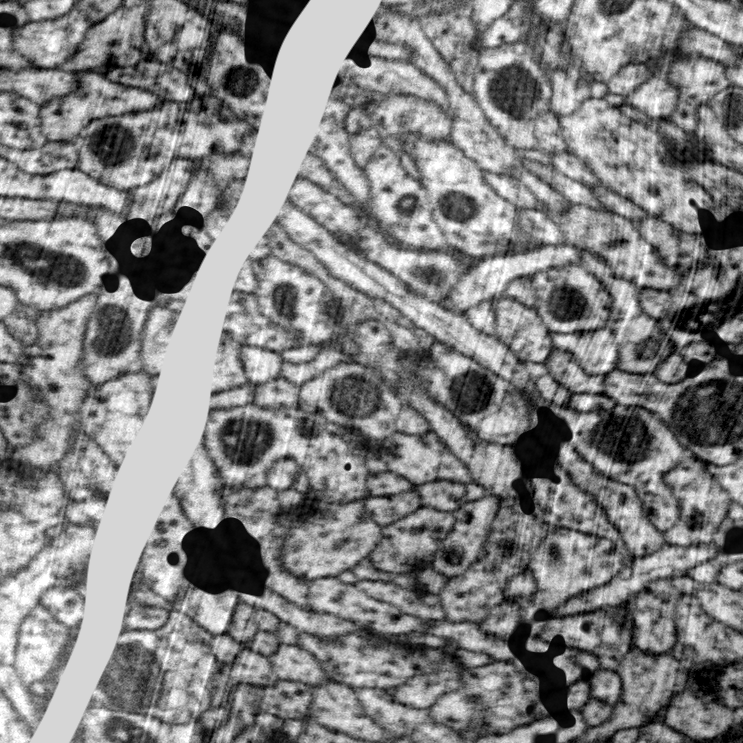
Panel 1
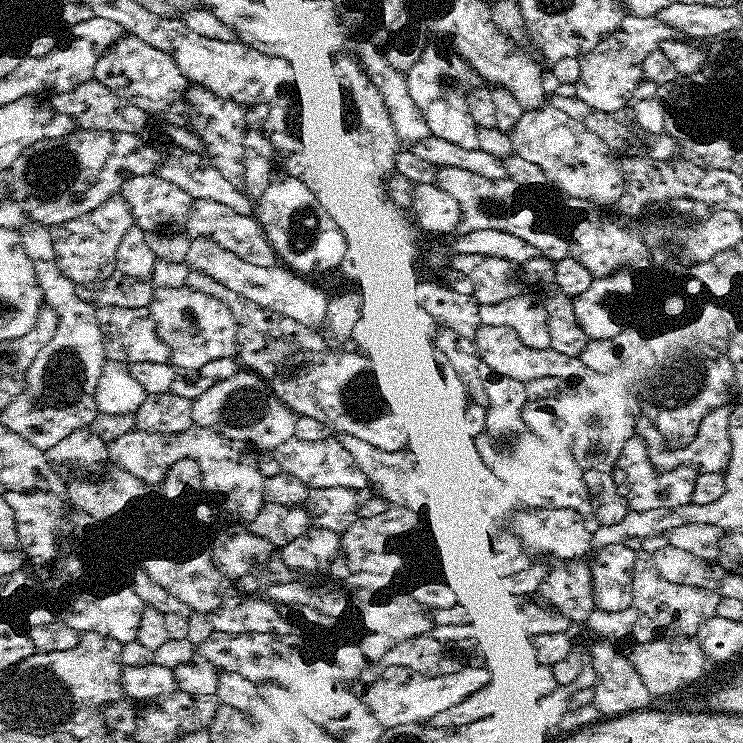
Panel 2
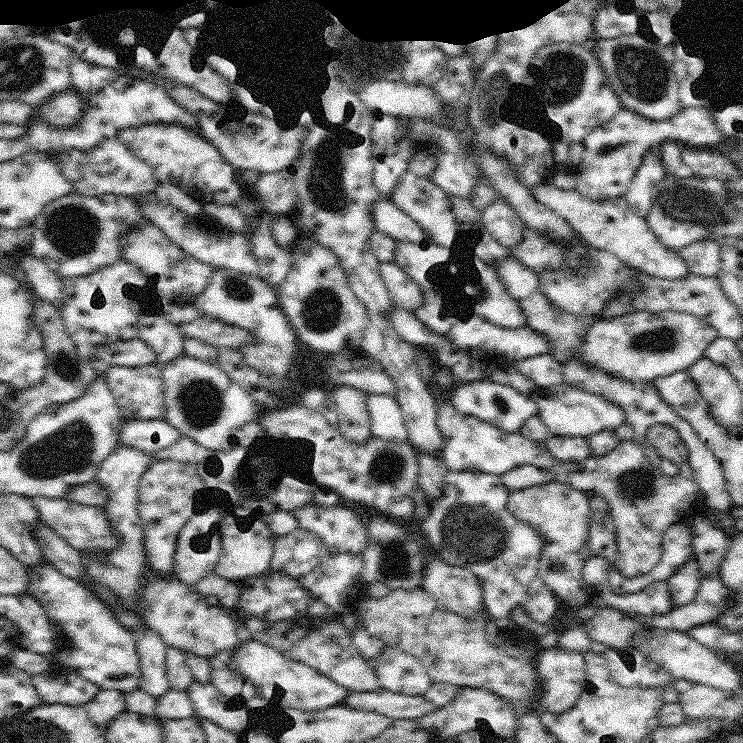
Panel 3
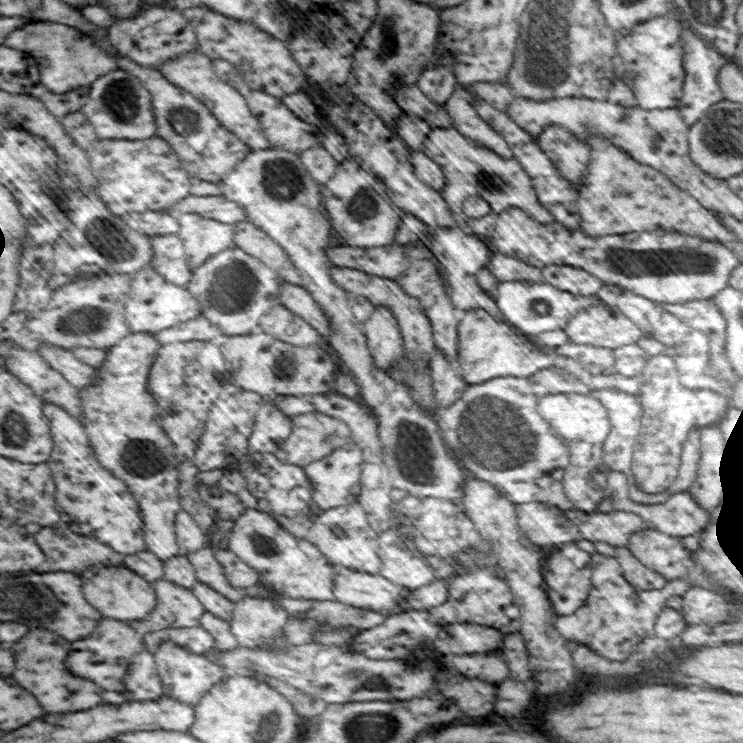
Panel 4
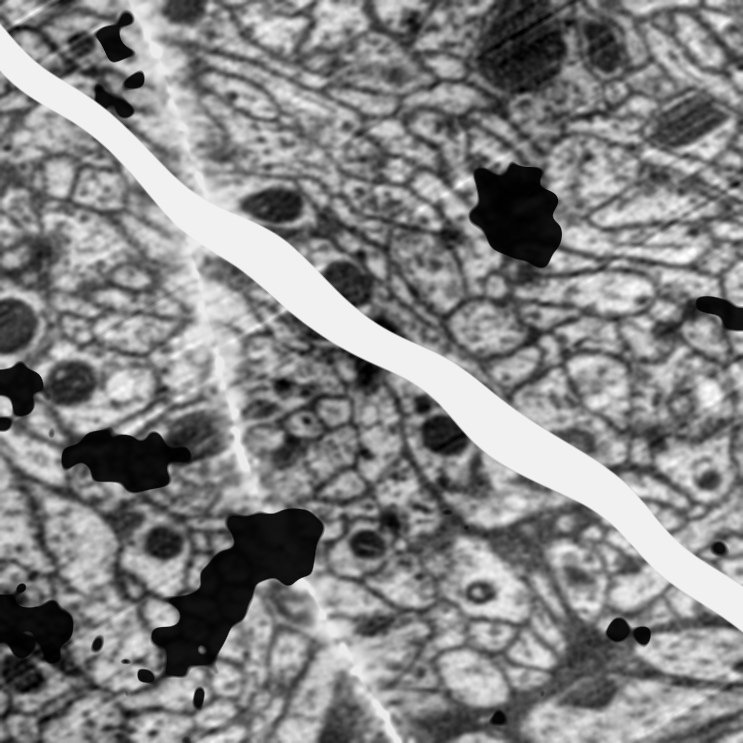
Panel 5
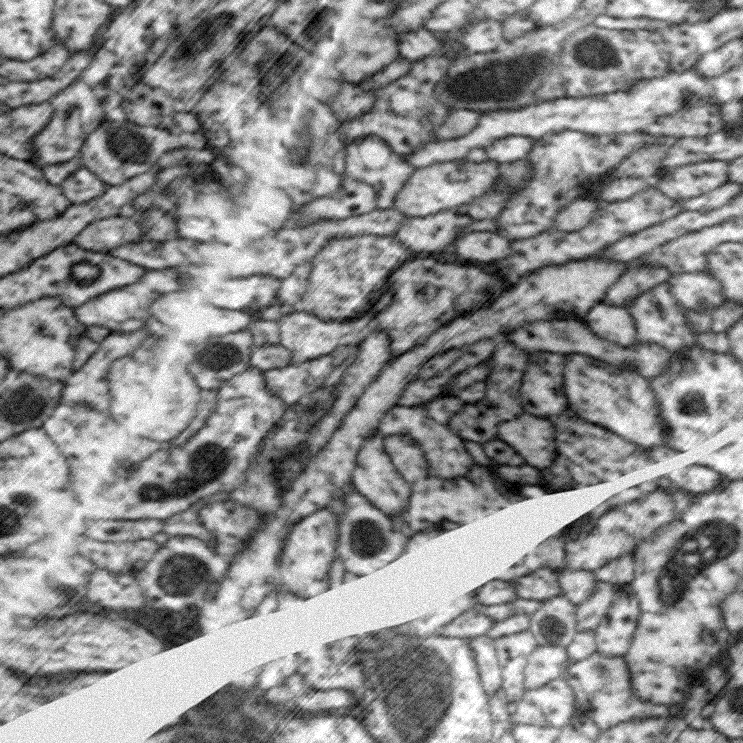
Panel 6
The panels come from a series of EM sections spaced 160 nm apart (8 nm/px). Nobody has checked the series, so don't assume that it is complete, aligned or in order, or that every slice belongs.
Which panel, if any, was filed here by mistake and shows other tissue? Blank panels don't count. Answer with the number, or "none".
none

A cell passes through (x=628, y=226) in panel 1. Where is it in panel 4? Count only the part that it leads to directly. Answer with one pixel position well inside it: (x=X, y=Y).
(x=470, y=170)

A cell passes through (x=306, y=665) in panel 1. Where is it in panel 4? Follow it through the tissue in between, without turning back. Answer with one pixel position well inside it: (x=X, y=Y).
(x=176, y=608)

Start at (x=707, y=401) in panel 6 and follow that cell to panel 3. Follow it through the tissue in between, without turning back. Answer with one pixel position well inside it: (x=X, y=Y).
(x=145, y=436)

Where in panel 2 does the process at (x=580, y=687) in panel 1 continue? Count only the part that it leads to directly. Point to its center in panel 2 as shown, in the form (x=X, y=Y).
(x=403, y=696)

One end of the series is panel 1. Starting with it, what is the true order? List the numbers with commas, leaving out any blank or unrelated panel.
1, 2, 3, 4, 5, 6

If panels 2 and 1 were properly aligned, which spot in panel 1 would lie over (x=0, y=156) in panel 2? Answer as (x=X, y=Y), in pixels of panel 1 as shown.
(x=59, y=124)

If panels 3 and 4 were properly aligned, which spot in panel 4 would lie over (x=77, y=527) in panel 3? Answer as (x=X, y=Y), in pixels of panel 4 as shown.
(x=105, y=396)

